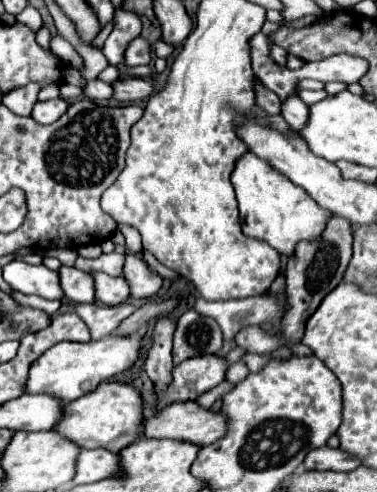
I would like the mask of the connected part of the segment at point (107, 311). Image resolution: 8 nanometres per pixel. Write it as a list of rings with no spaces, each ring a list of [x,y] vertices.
[[[98,302],[94,303],[70,303],[62,304],[58,314],[75,313],[90,328],[92,340],[100,340],[108,334],[112,334],[118,324],[130,316],[136,310],[136,306],[130,304],[120,304],[120,306],[102,306]]]

